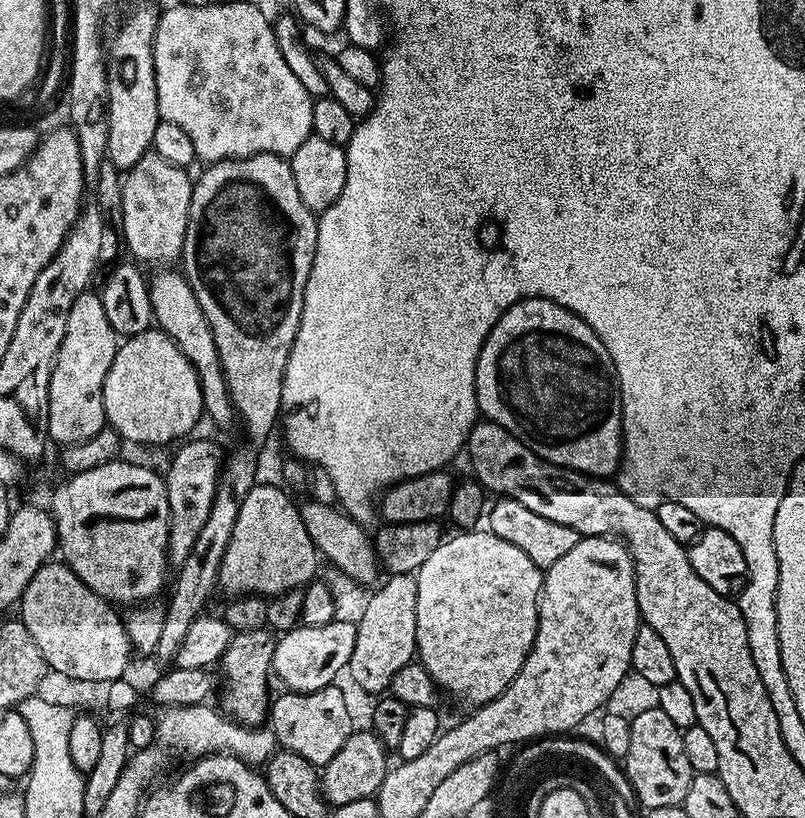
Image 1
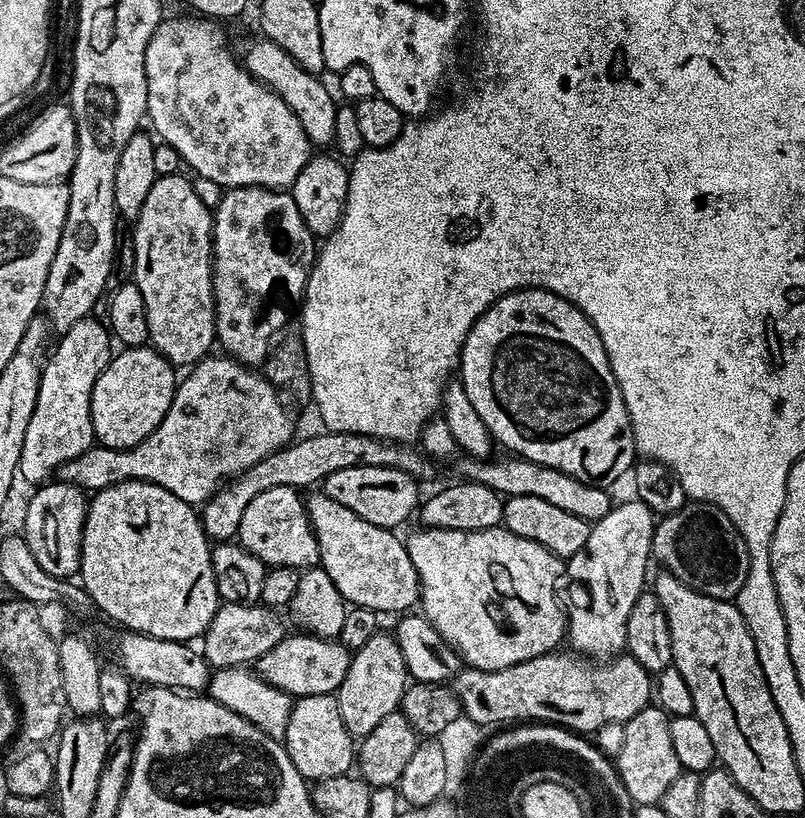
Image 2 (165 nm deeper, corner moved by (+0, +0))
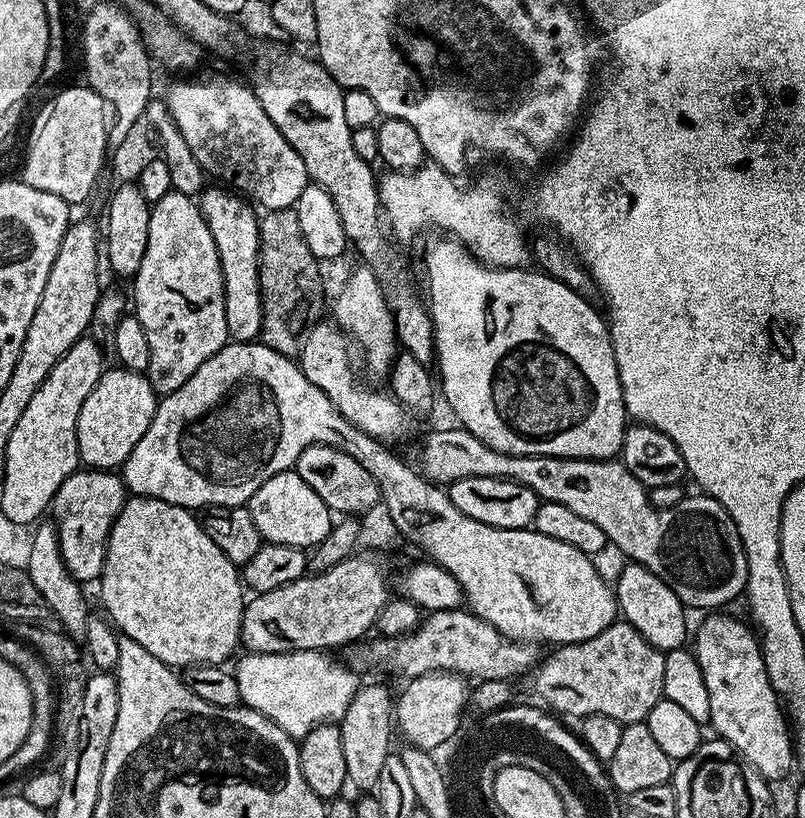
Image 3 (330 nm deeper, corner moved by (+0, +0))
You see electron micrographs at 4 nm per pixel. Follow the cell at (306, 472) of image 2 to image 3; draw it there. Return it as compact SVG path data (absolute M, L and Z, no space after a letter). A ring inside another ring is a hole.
M453 426L430 433L421 442L416 460L420 475L433 484L447 486L458 478L513 480L534 490L541 502L558 502L558 506L574 510L574 514L587 518L589 522L595 522L602 529L602 534L606 534L609 545L613 549L616 547L622 555L628 556L624 558L631 563L646 566L646 570L658 574L658 578L662 578L662 582L666 582L666 586L670 586L689 609L723 609L720 608L723 604L730 603L736 595L739 597L743 593L748 581L742 538L738 534L736 523L718 501L703 494L688 494L674 506L655 508L648 501L649 489L645 488L642 482L638 482L638 478L634 478L634 474L630 474L630 470L626 470L626 466L619 459L579 460L565 456L515 456L494 450L486 446L482 438L474 438L474 434L464 428Z

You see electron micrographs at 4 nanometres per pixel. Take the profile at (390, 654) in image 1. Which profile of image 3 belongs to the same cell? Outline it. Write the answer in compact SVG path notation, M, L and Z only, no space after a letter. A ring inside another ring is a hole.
M368 684L357 688L350 706L346 710L344 717L338 721L340 733L342 734L342 751L346 757L346 774L348 784L351 787L364 788L360 790L375 789L378 782L378 774L382 774L382 765L386 763L386 758L393 751L392 732L394 736L394 696L388 693L380 684Z

